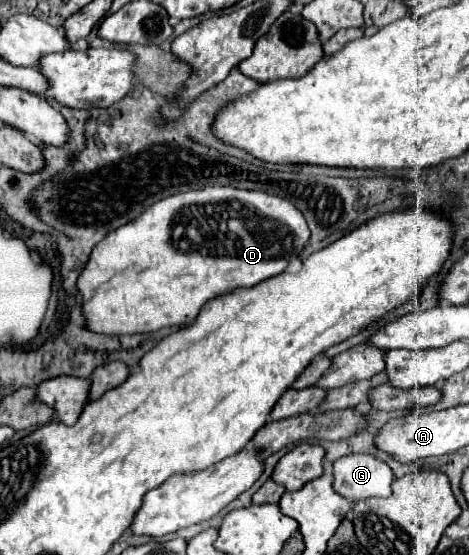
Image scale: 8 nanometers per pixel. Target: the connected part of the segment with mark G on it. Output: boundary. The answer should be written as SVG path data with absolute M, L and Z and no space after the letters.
M369 453L345 455L333 463L333 489L351 501L391 495L393 477L391 467Z

